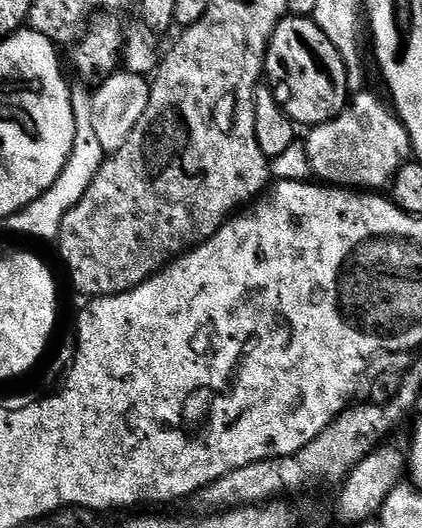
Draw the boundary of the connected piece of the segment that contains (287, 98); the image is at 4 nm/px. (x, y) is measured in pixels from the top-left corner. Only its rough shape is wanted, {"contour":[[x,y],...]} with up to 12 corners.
{"contour":[[310,16],[266,43],[264,78],[299,127],[348,105],[344,60]]}

